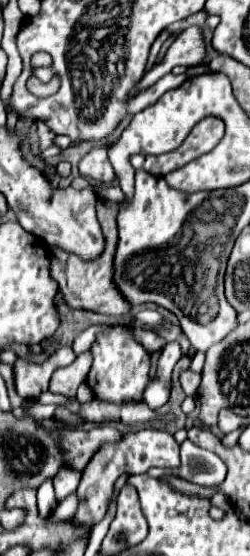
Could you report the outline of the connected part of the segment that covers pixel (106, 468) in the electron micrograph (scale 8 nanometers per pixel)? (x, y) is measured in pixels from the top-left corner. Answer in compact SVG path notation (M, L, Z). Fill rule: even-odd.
M142 429L136 433L124 433L122 439L116 443L104 443L104 447L100 447L100 451L96 451L96 455L92 455L88 465L82 469L82 477L80 477L80 483L76 489L80 503L70 521L74 521L76 525L80 523L82 527L90 525L90 529L98 521L102 521L108 513L114 485L120 475L146 473L150 467L178 467L178 465L180 465L178 443L176 443L174 435L168 431Z

